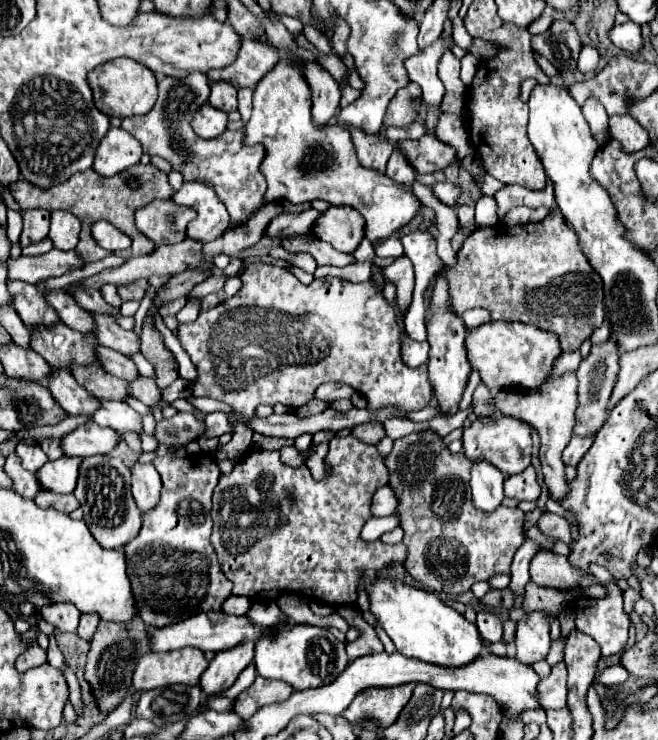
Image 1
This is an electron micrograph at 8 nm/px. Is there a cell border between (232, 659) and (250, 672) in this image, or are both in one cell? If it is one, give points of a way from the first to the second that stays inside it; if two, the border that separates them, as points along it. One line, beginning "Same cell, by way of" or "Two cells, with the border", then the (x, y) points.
Two cells, with the border (217, 695), (234, 685), (240, 673), (248, 665), (253, 664)

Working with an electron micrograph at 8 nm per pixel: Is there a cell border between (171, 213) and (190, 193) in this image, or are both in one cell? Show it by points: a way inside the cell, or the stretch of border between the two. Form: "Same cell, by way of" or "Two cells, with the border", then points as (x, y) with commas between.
Two cells, with the border (172, 198), (177, 204), (182, 204), (196, 211), (197, 217), (188, 223), (187, 238)

